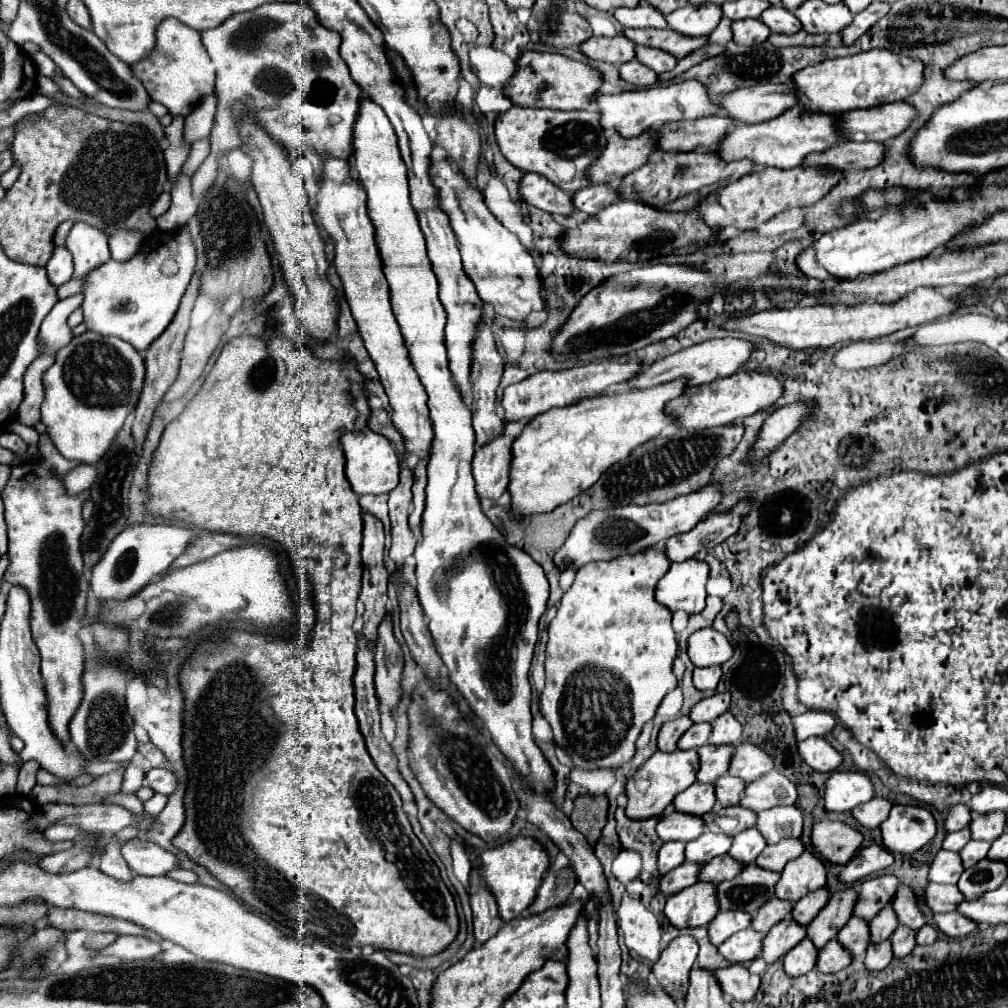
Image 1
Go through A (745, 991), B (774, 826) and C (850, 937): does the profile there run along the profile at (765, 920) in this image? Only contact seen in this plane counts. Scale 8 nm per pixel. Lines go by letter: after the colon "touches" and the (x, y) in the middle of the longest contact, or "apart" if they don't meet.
A: apart
B: apart
C: apart

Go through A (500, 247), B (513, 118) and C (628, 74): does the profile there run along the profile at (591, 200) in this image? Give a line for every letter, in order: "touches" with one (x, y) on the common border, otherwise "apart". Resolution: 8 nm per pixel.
A: apart
B: touches (581, 189)
C: apart

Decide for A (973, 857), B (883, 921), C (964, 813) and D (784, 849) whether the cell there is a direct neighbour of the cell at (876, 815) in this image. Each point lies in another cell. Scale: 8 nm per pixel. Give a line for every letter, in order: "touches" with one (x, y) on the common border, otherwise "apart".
A: apart
B: apart
C: apart
D: apart

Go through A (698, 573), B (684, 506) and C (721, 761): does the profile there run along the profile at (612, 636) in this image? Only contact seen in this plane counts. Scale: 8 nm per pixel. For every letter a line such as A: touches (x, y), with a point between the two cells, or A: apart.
A: touches (655, 589)
B: touches (619, 555)
C: apart

